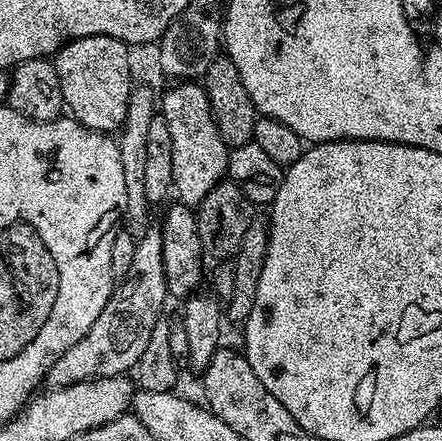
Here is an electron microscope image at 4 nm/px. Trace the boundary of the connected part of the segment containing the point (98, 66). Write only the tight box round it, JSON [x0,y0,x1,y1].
[54,36,130,134]

